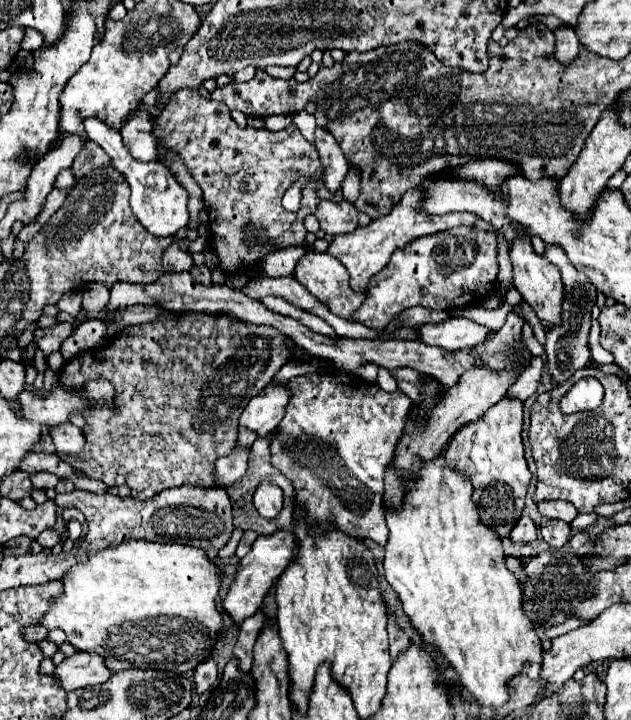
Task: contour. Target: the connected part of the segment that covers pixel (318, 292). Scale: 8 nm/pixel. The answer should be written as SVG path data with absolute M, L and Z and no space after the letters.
M308 250L308 254L304 254L294 270L294 278L310 292L314 294L322 304L326 304L330 308L332 314L344 318L344 320L352 320L352 314L362 306L364 302L364 294L358 294L352 290L350 286L350 274L346 270L344 264L340 264L338 258L330 256L328 252L314 252Z

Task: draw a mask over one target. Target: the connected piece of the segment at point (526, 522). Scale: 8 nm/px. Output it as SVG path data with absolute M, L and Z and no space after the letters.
M522 516L514 526L514 530L510 532L510 538L516 542L532 542L536 536L538 536L538 530L528 516Z

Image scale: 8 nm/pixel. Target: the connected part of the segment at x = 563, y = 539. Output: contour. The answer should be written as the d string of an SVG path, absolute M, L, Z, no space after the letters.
M542 518L540 524L542 538L552 546L552 548L562 548L570 540L570 526L562 520L552 520L552 518Z

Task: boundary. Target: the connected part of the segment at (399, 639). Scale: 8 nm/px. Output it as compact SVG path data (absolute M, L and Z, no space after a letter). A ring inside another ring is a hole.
M390 618L390 622L388 622L388 636L390 636L390 656L396 658L396 656L402 652L402 648L404 648L404 650L408 648L410 640L408 640L408 636L394 624L392 618Z

